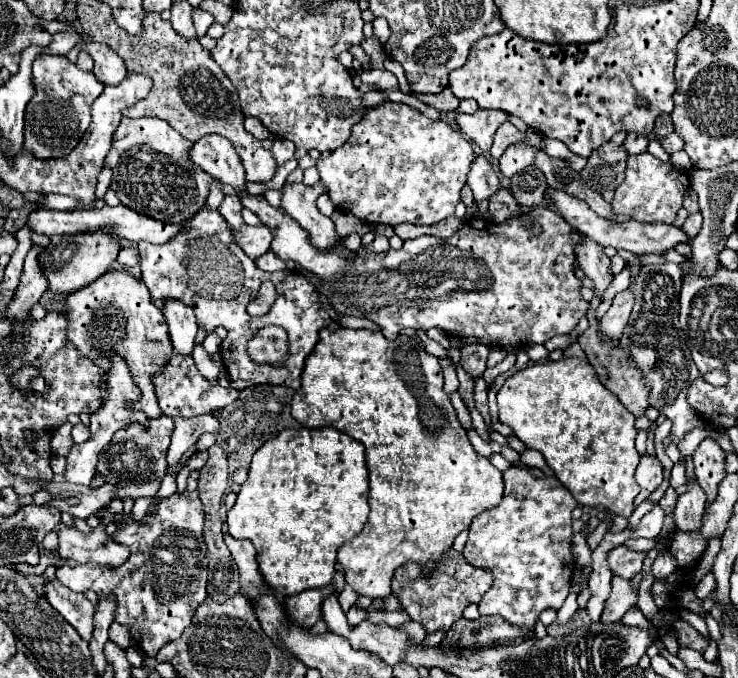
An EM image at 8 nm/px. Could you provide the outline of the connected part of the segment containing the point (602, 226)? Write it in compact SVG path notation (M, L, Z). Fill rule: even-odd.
M547 187L547 197L553 201L555 211L577 231L581 231L585 237L593 239L595 243L599 243L601 247L615 247L615 249L625 249L625 251L633 251L633 253L663 253L665 249L675 247L681 241L689 241L683 233L681 227L675 225L667 225L667 223L639 223L639 221L625 221L625 223L613 223L607 221L599 215L595 215L591 211L591 207L579 199L573 197L565 191Z

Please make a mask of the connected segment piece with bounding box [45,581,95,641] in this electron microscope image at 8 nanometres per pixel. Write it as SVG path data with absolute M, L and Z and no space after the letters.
M59 581L49 583L45 595L47 601L53 605L53 609L59 611L65 617L65 621L69 621L85 641L89 641L93 631L93 613L95 613L91 601L83 593L75 593L65 585L61 585Z

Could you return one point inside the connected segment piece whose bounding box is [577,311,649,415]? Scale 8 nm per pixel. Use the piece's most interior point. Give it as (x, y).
(615, 369)

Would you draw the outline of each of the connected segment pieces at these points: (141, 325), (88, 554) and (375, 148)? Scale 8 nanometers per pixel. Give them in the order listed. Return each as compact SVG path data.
M127 269L109 271L85 289L69 295L65 301L65 317L69 341L103 373L109 371L111 357L121 355L121 345L127 345L133 333L137 333L137 341L141 337L169 337L163 311L151 305L147 285Z
M105 521L95 527L89 535L81 533L73 525L59 523L59 555L63 559L75 559L77 563L97 563L97 565L121 565L129 557L129 549L125 545L115 543L105 533Z
M383 103L365 113L363 121L353 125L349 141L337 147L329 157L317 161L321 183L337 209L349 211L365 223L391 225L435 225L455 213L459 193L465 185L469 165L473 163L471 143L445 121L431 121L417 109L403 103Z

